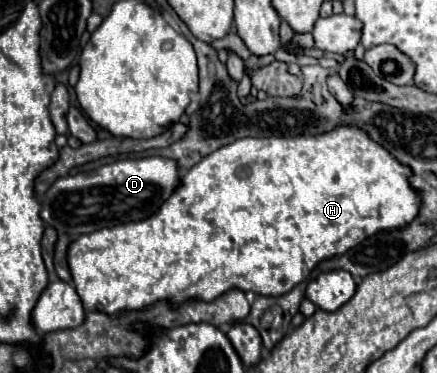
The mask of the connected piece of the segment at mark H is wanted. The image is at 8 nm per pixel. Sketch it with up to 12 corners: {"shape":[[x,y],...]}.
{"shape":[[359,127],[245,137],[81,235],[109,315],[283,295],[419,215]]}

